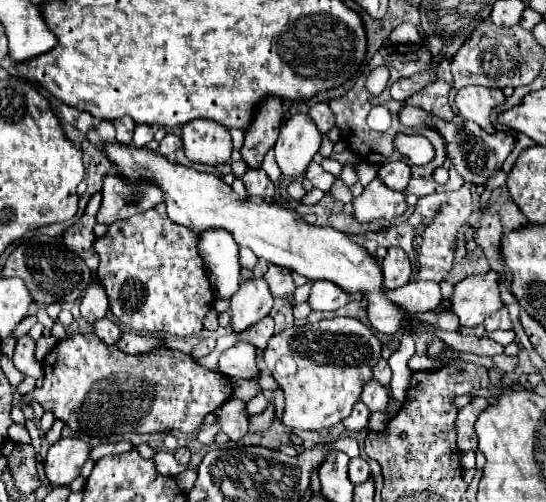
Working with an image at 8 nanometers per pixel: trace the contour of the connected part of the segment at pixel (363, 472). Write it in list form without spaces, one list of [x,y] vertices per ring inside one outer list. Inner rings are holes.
[[[351,458],[349,460],[349,480],[351,484],[363,484],[367,482],[371,476],[371,470],[369,470],[369,464],[363,460],[363,458]]]

